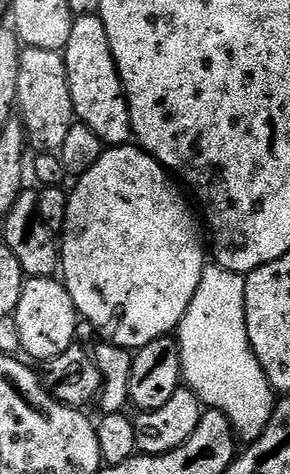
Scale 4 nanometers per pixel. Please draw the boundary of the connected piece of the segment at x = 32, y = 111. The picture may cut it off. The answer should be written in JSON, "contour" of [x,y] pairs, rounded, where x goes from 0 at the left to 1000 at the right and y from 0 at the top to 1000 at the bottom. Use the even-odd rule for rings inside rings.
{"contour":[[[86,99],[62,131],[62,198],[55,200],[66,251],[83,255],[97,293],[138,316],[203,316],[228,300],[262,253],[255,215],[241,207],[241,173],[228,156],[217,110]]]}

